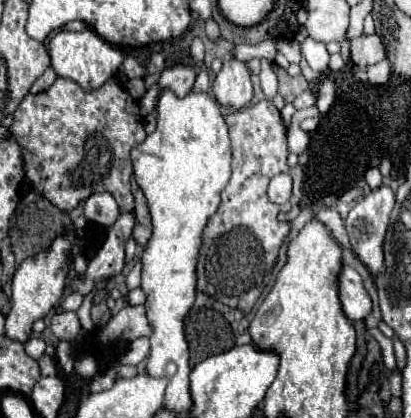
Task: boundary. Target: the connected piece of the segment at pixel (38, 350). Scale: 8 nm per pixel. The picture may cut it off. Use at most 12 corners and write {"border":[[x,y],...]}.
{"border":[[33,337],[25,343],[27,355],[41,359],[45,341]]}

